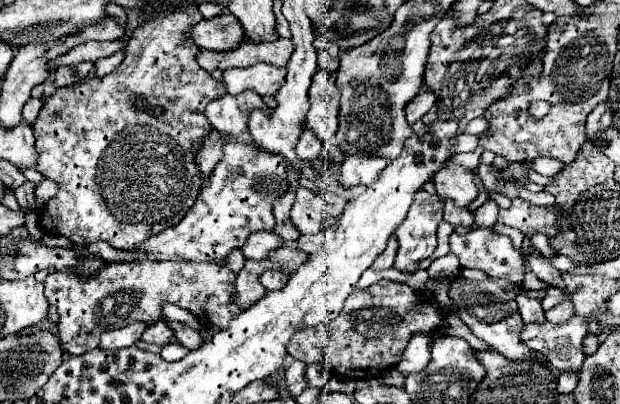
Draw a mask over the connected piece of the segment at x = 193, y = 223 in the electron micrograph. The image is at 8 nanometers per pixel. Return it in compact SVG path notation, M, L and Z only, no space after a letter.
M245 91L237 97L225 95L207 105L207 121L225 137L223 159L215 165L207 183L201 187L197 201L179 225L161 231L127 257L115 261L217 261L231 249L241 249L251 233L273 229L273 201L289 187L285 159L281 155L267 155L267 151L259 151L259 147L247 139L251 111L265 107L263 99L253 91Z

